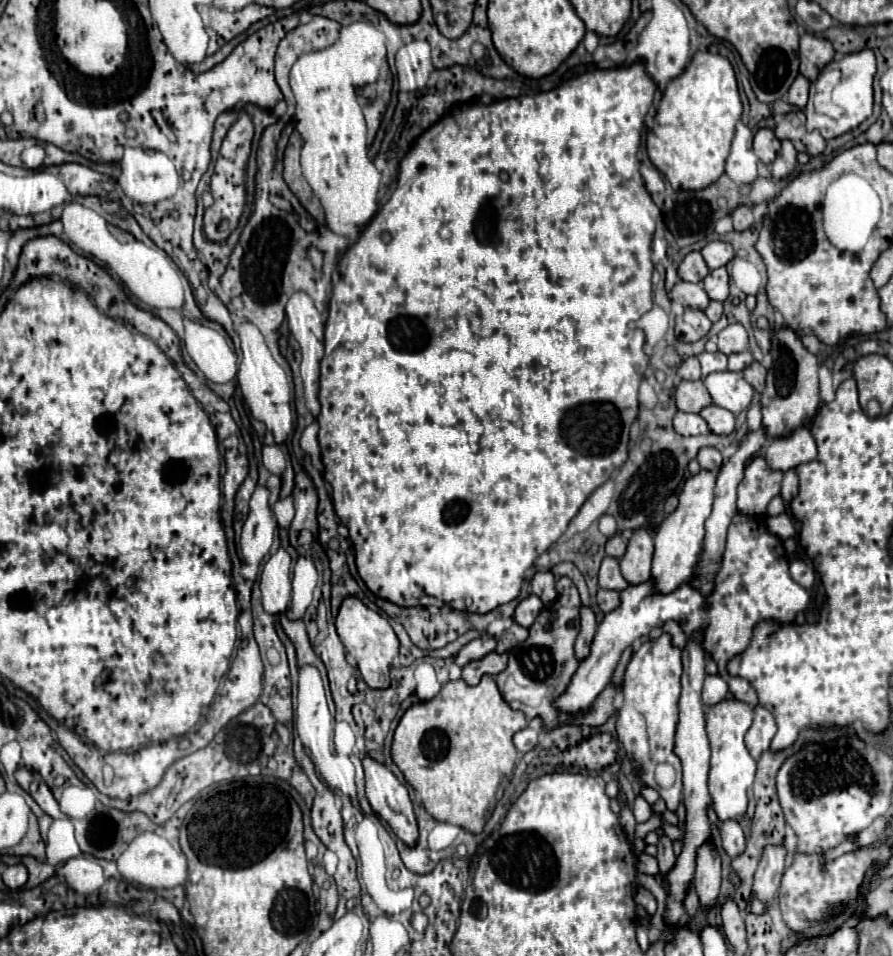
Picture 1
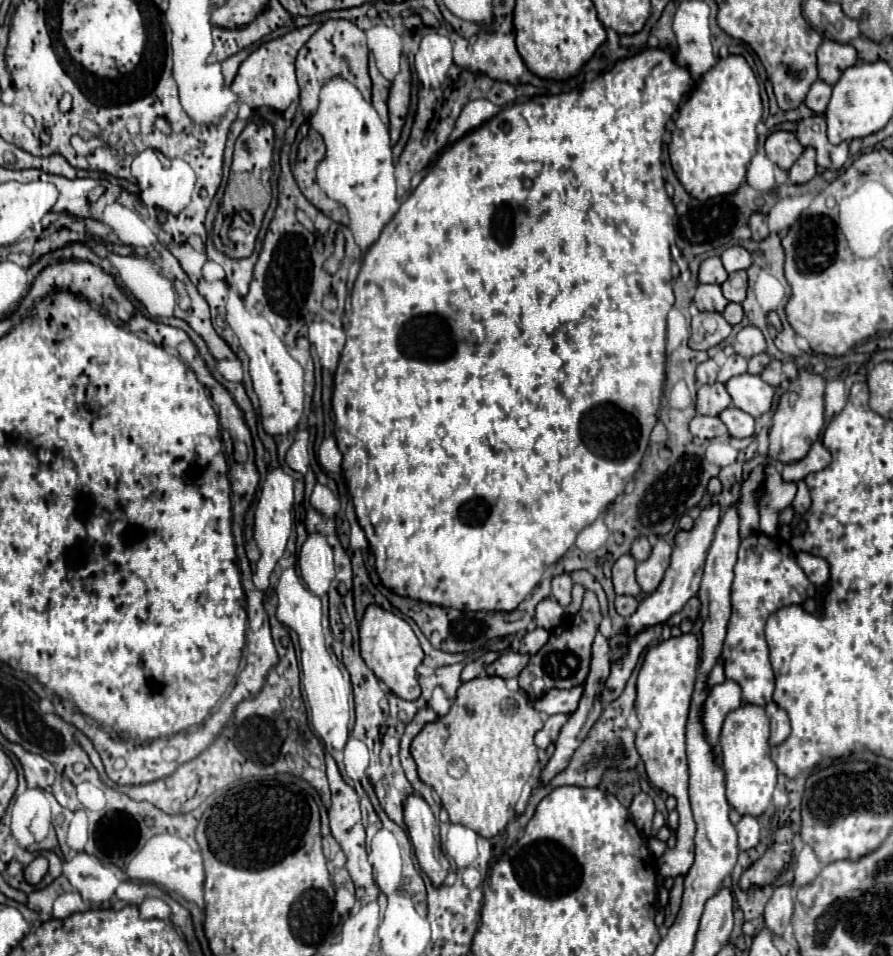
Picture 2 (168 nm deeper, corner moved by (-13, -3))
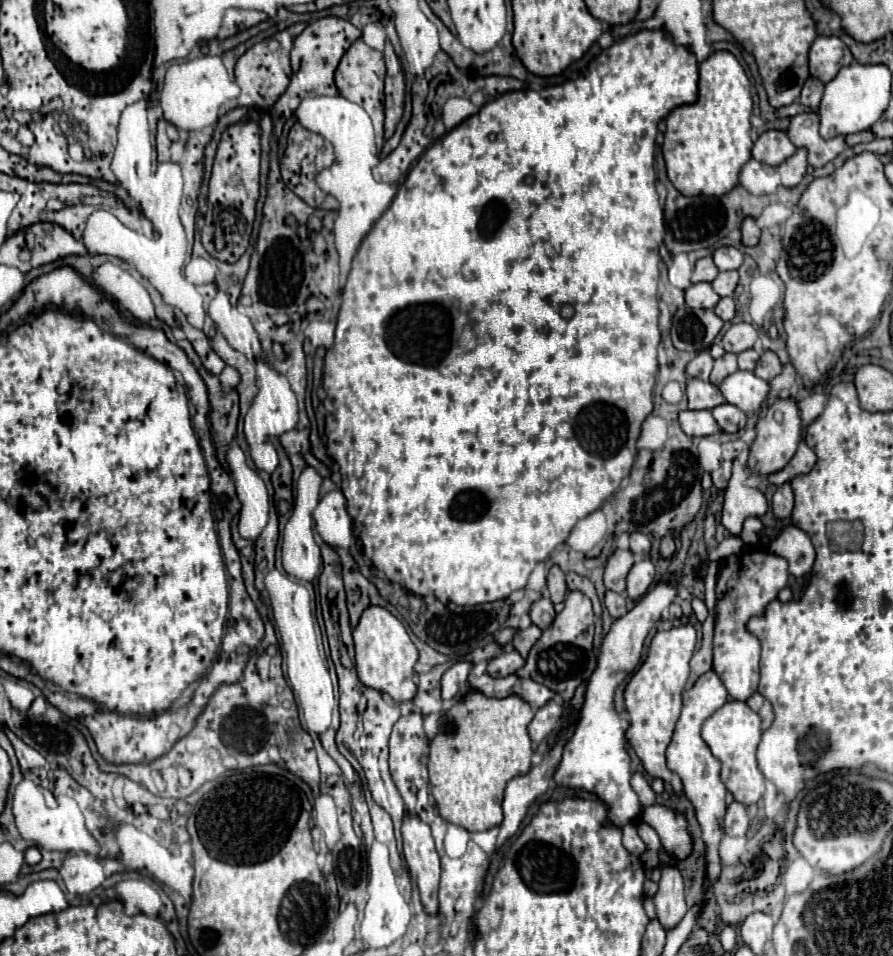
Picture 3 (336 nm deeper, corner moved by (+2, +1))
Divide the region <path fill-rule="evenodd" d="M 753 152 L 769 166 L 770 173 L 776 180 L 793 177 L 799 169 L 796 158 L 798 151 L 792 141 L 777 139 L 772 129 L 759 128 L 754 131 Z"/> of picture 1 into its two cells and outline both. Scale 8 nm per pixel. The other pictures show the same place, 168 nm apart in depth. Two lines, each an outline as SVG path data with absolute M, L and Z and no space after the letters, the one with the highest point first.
M756 129L754 131L753 152L766 166L773 163L781 147L781 140L777 139L772 129Z
M781 140L781 147L775 156L775 160L768 165L772 177L776 180L785 180L786 177L793 177L799 169L797 154L798 151L796 151L792 141Z

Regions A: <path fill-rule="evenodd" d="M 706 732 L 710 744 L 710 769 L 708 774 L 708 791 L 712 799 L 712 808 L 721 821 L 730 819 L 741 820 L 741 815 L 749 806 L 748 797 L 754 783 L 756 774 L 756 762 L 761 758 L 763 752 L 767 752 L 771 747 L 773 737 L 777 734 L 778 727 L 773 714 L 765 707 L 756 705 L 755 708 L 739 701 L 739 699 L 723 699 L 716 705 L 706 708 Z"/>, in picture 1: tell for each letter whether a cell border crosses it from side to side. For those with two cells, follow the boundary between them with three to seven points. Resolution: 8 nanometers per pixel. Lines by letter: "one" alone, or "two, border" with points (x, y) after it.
A: two, border (754, 708), (752, 721), (743, 735), (743, 741), (746, 749), (756, 761)

